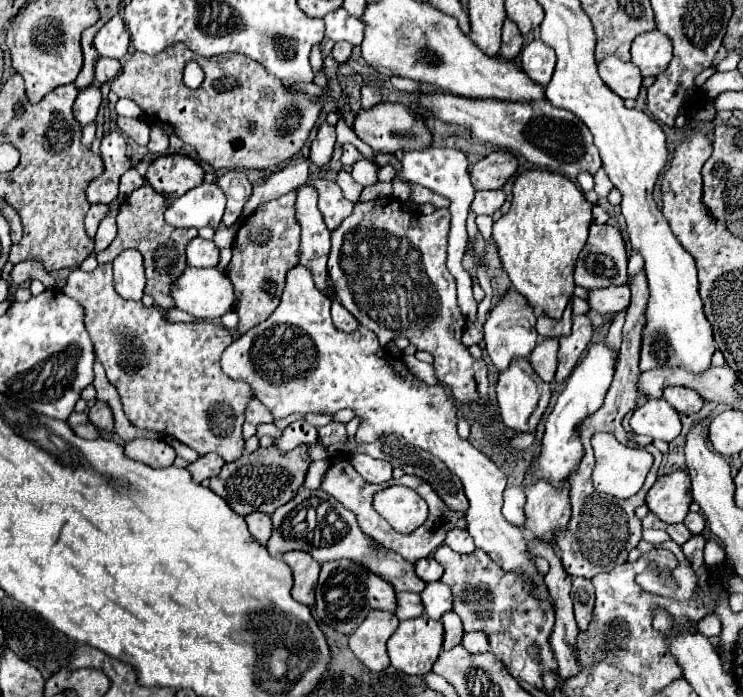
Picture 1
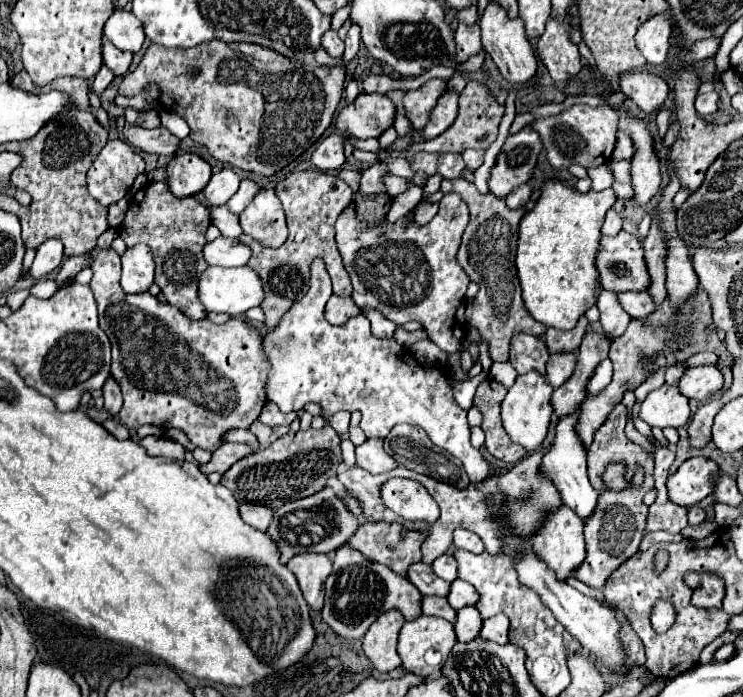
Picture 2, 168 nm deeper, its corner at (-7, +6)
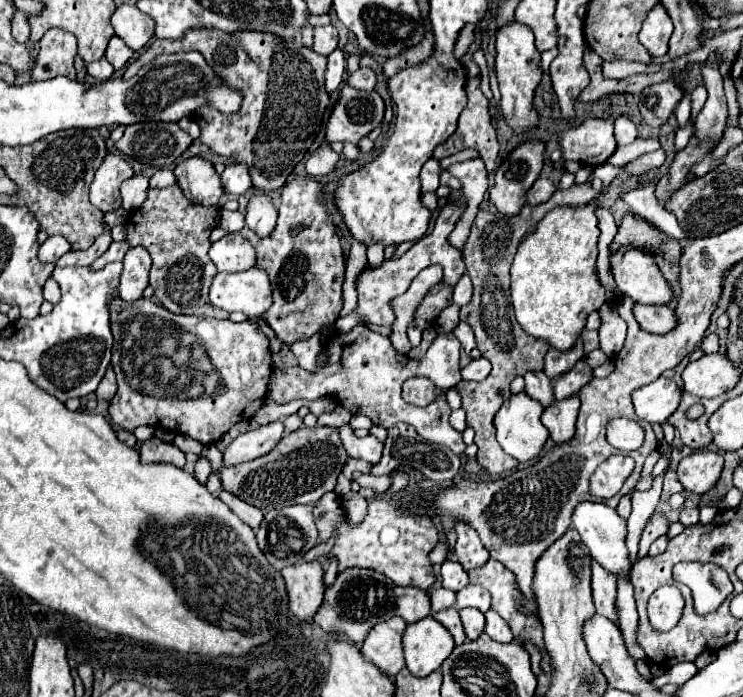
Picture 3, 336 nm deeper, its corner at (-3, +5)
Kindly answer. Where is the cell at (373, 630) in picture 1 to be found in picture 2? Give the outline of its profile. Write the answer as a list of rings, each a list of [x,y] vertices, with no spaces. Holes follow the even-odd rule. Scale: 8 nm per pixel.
[[[387,610],[363,636],[363,650],[379,672],[391,672],[401,666],[401,658],[397,654],[397,634],[403,624],[405,618],[399,610]]]

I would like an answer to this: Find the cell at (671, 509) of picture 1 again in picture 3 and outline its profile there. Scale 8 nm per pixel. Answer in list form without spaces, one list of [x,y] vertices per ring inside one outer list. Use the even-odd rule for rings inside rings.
[[[697,451],[681,459],[677,475],[685,491],[703,495],[715,487],[723,471],[723,457],[713,451]]]

